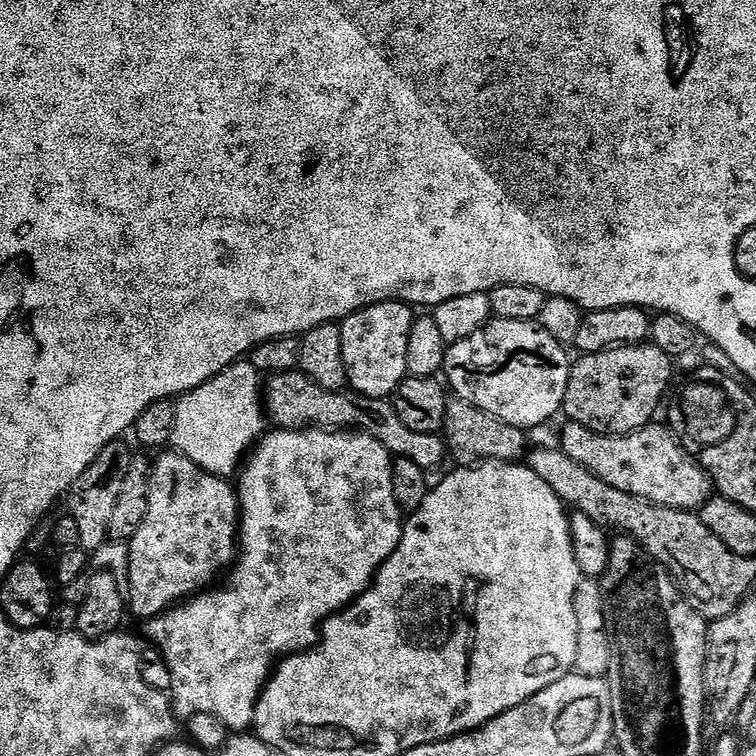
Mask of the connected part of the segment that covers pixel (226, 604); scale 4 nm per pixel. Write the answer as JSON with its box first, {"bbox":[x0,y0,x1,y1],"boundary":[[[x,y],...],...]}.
{"bbox":[146,428,402,734],"boundary":[[[304,428],[300,432],[289,432],[287,430],[272,430],[261,439],[260,443],[252,449],[250,455],[245,459],[242,465],[242,471],[239,473],[238,481],[238,495],[240,498],[240,534],[238,537],[238,559],[233,563],[230,569],[232,575],[232,585],[229,588],[220,588],[221,586],[213,587],[211,590],[201,591],[199,594],[179,603],[174,608],[163,612],[161,616],[155,616],[153,620],[147,621],[146,628],[148,628],[148,636],[156,643],[156,648],[160,651],[160,656],[164,659],[164,664],[168,667],[168,676],[172,679],[172,710],[177,717],[183,716],[213,716],[220,724],[225,724],[226,727],[232,728],[233,733],[240,734],[245,730],[253,727],[256,719],[256,703],[260,697],[260,691],[264,689],[264,685],[268,683],[269,676],[274,671],[274,665],[281,658],[285,656],[294,656],[297,652],[309,651],[317,643],[318,633],[325,620],[344,611],[348,605],[354,603],[359,596],[365,592],[369,584],[376,578],[376,572],[383,566],[385,562],[394,554],[394,550],[400,541],[400,533],[402,531],[402,513],[394,498],[394,482],[392,481],[392,453],[386,450],[386,446],[382,446],[382,442],[378,442],[373,436],[368,436],[364,432],[354,432],[351,430],[325,430],[323,428]]]}

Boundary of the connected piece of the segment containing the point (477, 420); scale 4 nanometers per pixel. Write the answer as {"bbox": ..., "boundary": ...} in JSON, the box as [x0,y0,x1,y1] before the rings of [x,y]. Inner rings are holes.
{"bbox":[442,399,529,466],"boundary":[[[449,399],[442,439],[446,452],[460,466],[475,466],[485,462],[520,462],[529,447],[525,429],[515,428],[482,410],[473,408],[465,400]],[[528,444],[528,445],[527,445]],[[525,447],[525,448],[524,448]]]}

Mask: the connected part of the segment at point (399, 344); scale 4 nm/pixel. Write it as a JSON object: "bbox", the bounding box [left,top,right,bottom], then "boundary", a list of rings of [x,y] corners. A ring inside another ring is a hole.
{"bbox":[340,300,414,400],"boundary":[[[383,300],[380,304],[372,304],[368,308],[360,308],[345,316],[340,324],[342,334],[342,358],[346,362],[346,374],[351,391],[359,396],[369,396],[375,400],[391,397],[400,384],[408,376],[406,370],[406,345],[410,342],[410,326],[414,312],[407,304],[398,300]]]}

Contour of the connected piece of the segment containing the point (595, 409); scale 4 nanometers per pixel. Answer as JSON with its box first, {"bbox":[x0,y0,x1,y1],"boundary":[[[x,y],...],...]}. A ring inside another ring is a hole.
{"bbox":[562,342,674,436],"boundary":[[[651,342],[643,344],[628,344],[624,348],[611,348],[605,352],[598,354],[590,354],[589,356],[581,355],[580,361],[571,365],[572,373],[568,379],[566,386],[566,398],[564,399],[564,407],[562,409],[563,415],[568,415],[567,419],[573,424],[581,424],[586,426],[586,430],[597,432],[603,436],[628,436],[632,432],[639,432],[640,429],[645,428],[648,424],[653,423],[656,411],[660,408],[660,403],[664,400],[664,395],[668,392],[668,383],[672,380],[672,364],[674,364],[673,357],[662,354],[662,350],[658,350]]]}

